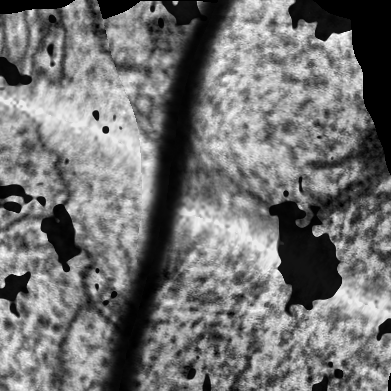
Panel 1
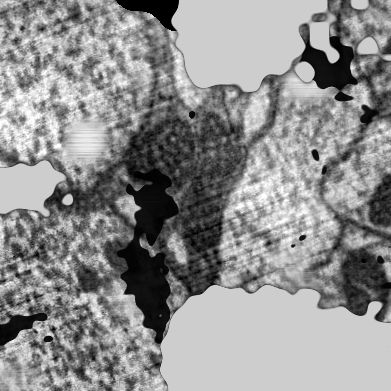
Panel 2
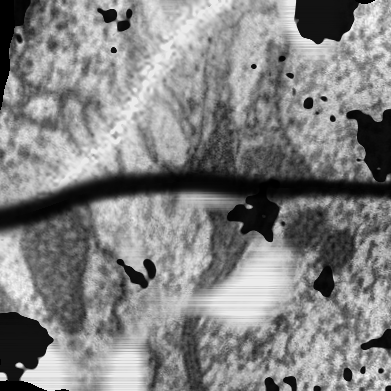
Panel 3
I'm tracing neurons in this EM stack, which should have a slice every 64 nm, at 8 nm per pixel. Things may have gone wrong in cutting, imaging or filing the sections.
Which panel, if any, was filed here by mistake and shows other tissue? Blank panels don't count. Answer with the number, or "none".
none

